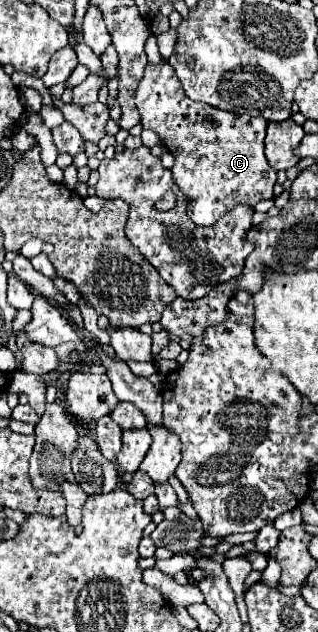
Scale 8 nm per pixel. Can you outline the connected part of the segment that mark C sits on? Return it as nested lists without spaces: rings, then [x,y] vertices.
[[[168,61],[148,63],[144,77],[136,89],[136,107],[142,115],[142,127],[152,129],[158,133],[160,141],[166,145],[170,153],[174,153],[176,163],[172,167],[174,183],[188,199],[188,217],[198,225],[214,225],[220,217],[224,217],[234,205],[248,205],[254,207],[262,199],[272,199],[272,187],[276,183],[276,171],[270,169],[266,155],[264,155],[264,137],[268,121],[258,115],[234,115],[210,105],[194,103],[186,97],[182,83],[178,81],[174,67]]]

